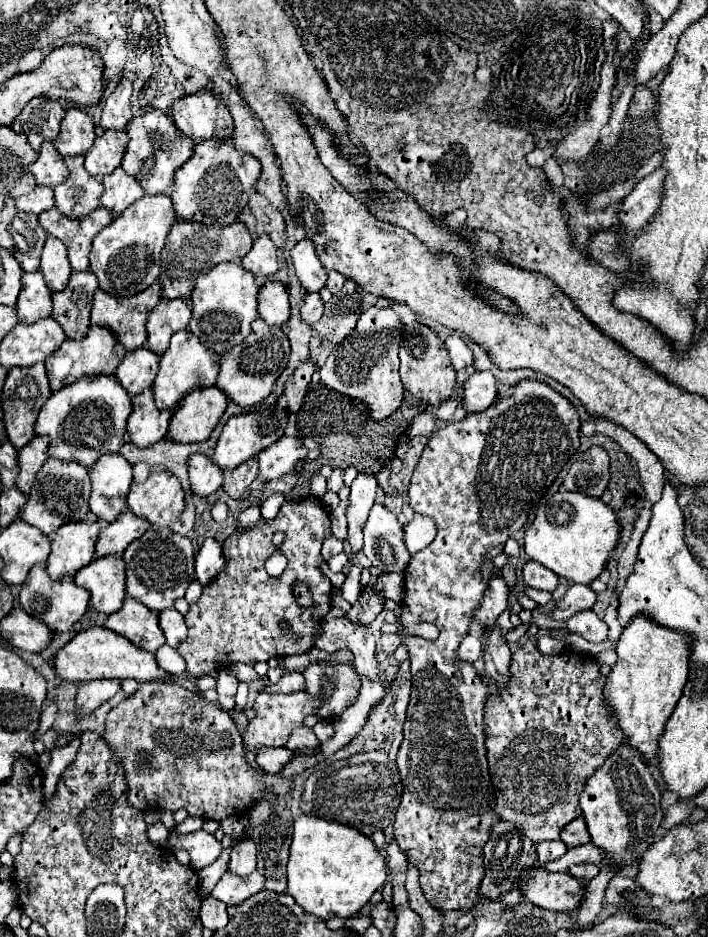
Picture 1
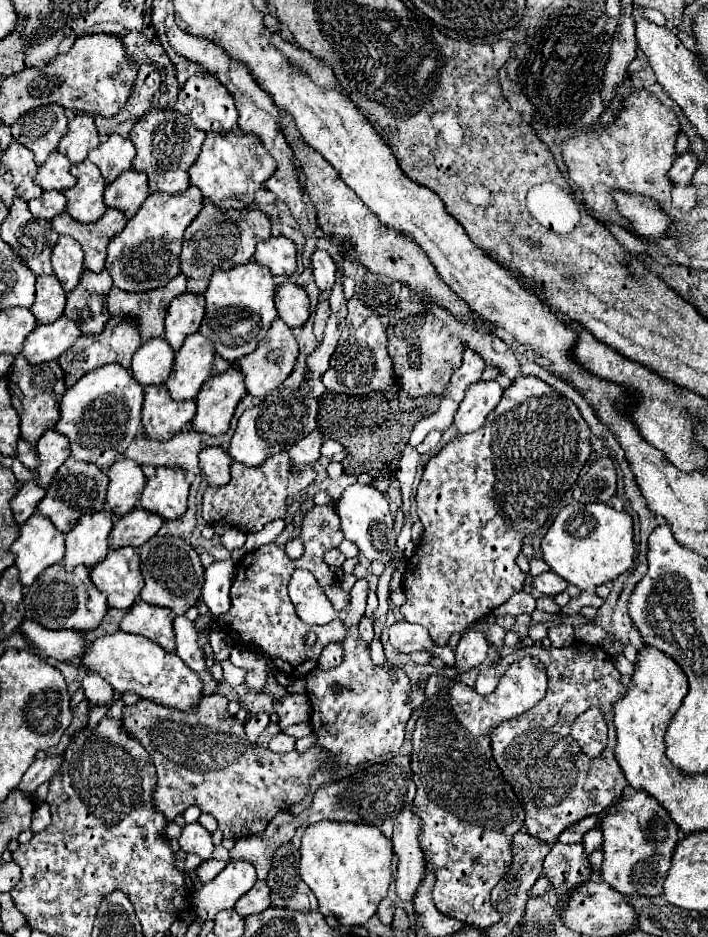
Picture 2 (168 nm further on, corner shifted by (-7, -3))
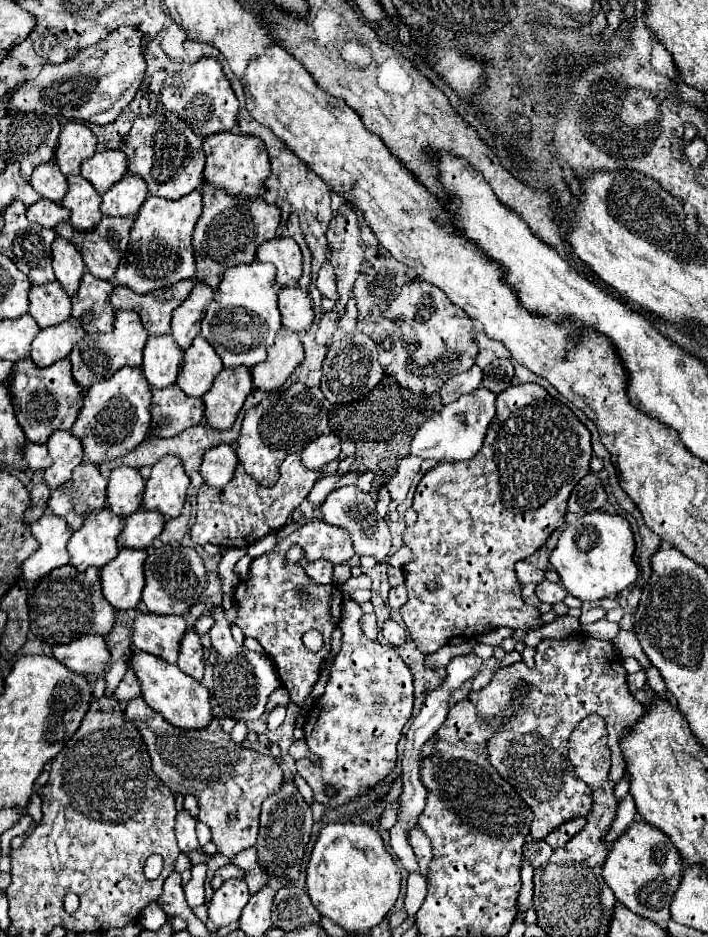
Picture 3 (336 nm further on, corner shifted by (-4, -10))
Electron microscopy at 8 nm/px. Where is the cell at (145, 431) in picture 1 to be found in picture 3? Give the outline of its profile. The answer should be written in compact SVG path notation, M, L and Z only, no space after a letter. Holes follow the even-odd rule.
M177 385L153 389L151 435L171 437L203 421L203 399L183 395Z

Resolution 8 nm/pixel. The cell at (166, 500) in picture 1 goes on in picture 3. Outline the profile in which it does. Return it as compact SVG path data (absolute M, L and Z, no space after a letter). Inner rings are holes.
M165 455L151 467L151 477L143 493L143 509L159 511L165 519L179 517L185 503L187 487L189 477L183 471L181 459Z

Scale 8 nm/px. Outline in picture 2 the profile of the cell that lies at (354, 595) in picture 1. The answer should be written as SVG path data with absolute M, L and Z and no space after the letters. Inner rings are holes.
M358 580L350 590L350 604L338 612L338 618L348 628L342 642L342 664L330 670L314 668L306 676L308 698L314 710L310 724L316 740L312 746L330 752L330 758L320 762L322 772L338 772L340 768L358 766L366 760L376 760L386 752L400 750L404 742L404 728L412 714L408 674L398 666L376 666L370 658L370 644L366 644L358 632L368 592L368 582Z

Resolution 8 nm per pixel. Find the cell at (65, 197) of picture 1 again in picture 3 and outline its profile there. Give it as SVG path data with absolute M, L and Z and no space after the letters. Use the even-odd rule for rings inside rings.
M83 175L69 177L67 181L69 181L69 191L63 197L61 205L71 211L69 223L77 231L95 229L101 219L101 211L99 211L101 195L95 191L95 187L91 187L91 183Z

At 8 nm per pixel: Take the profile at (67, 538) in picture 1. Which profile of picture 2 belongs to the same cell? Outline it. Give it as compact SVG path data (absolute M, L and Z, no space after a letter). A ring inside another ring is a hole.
M100 510L84 514L78 524L66 534L66 570L76 566L94 566L108 554L108 536L112 532L112 512Z

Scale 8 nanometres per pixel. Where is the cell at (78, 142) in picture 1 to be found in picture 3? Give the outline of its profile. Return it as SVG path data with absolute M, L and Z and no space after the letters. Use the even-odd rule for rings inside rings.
M67 123L59 135L55 161L63 175L79 175L81 163L95 155L97 137L85 123Z

